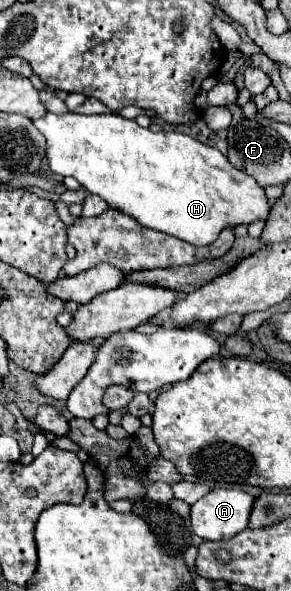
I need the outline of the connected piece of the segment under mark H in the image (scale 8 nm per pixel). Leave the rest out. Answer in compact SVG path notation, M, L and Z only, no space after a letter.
M48 112L46 116L34 120L34 124L48 142L46 158L54 174L76 178L82 188L102 196L110 208L136 218L146 228L172 234L194 246L208 246L224 228L236 228L240 224L250 226L256 220L266 220L270 214L264 188L260 188L252 176L234 168L218 148L202 144L182 132L152 132L138 126L136 120L116 114L84 116L68 112L64 116L56 116Z

